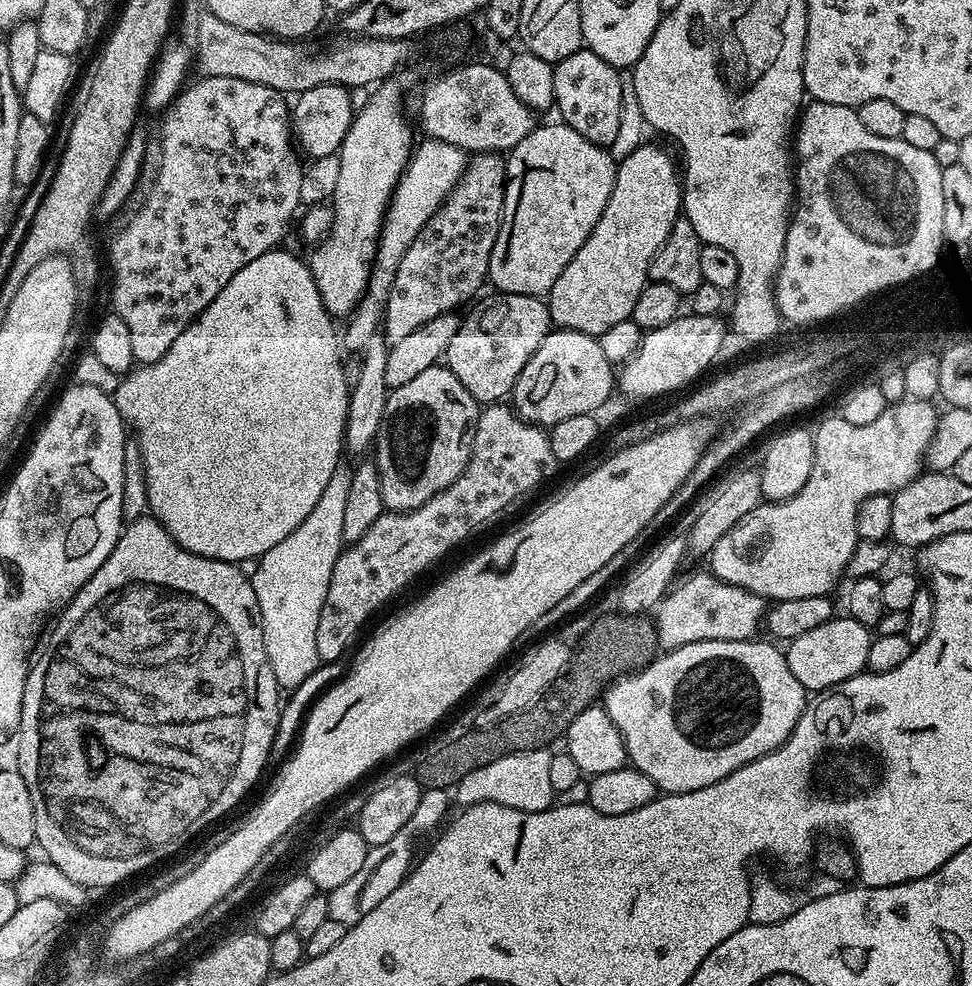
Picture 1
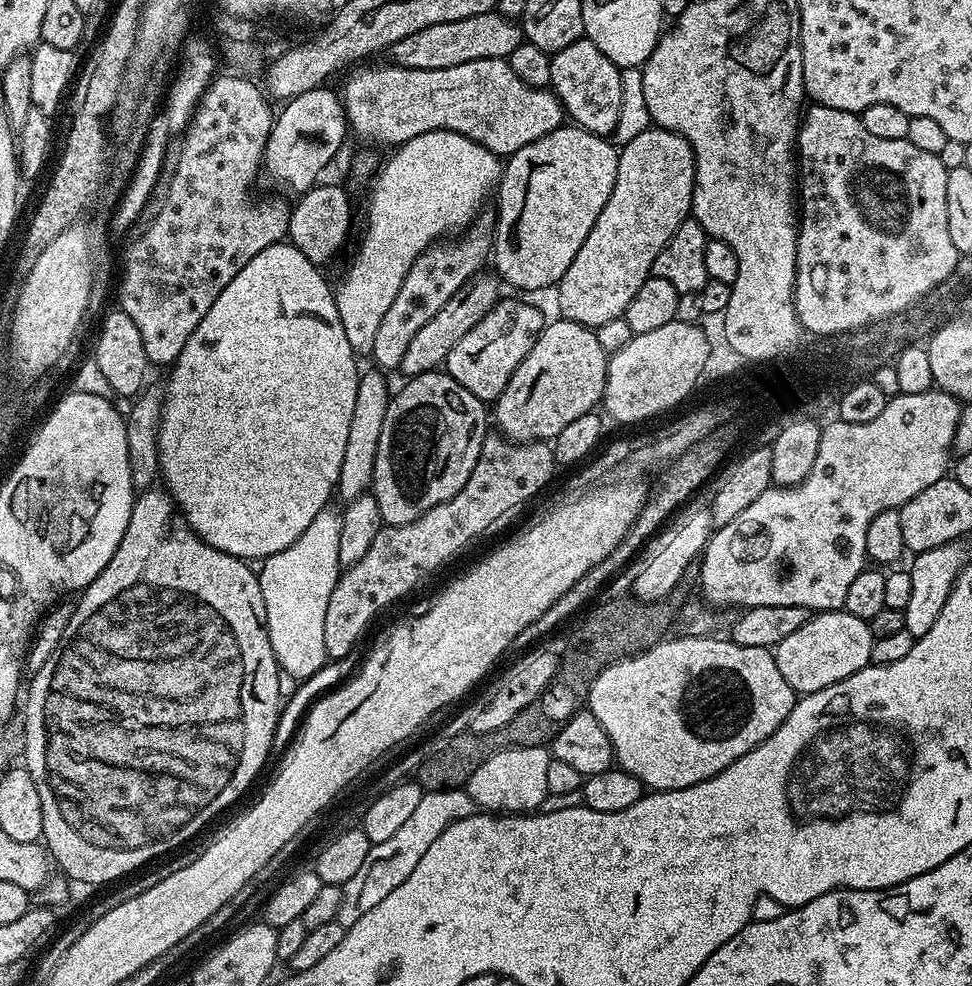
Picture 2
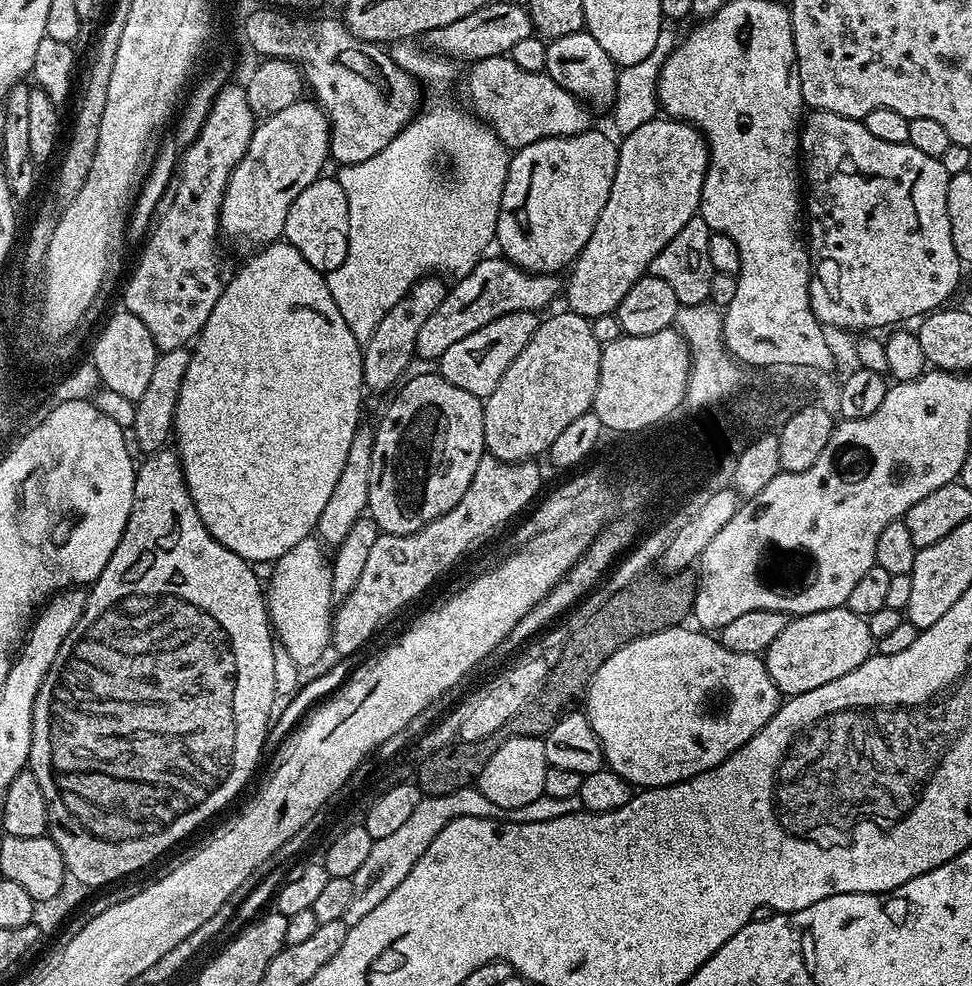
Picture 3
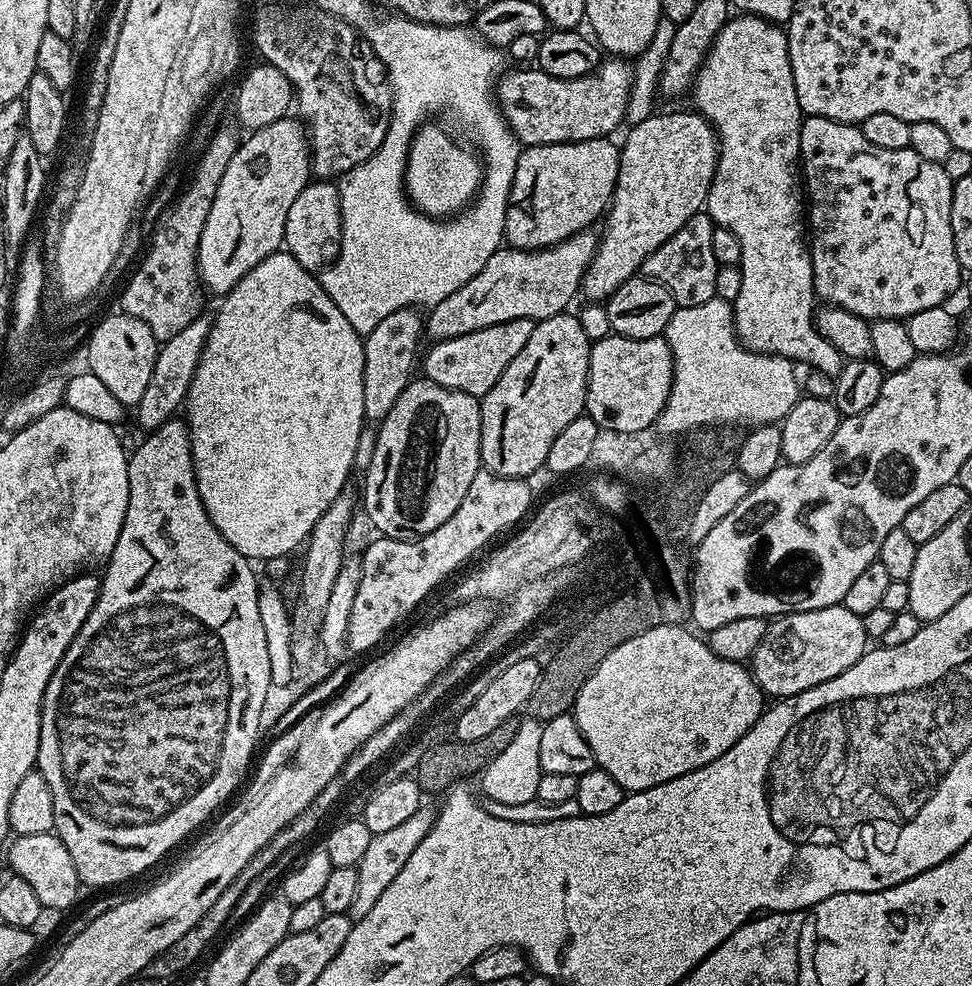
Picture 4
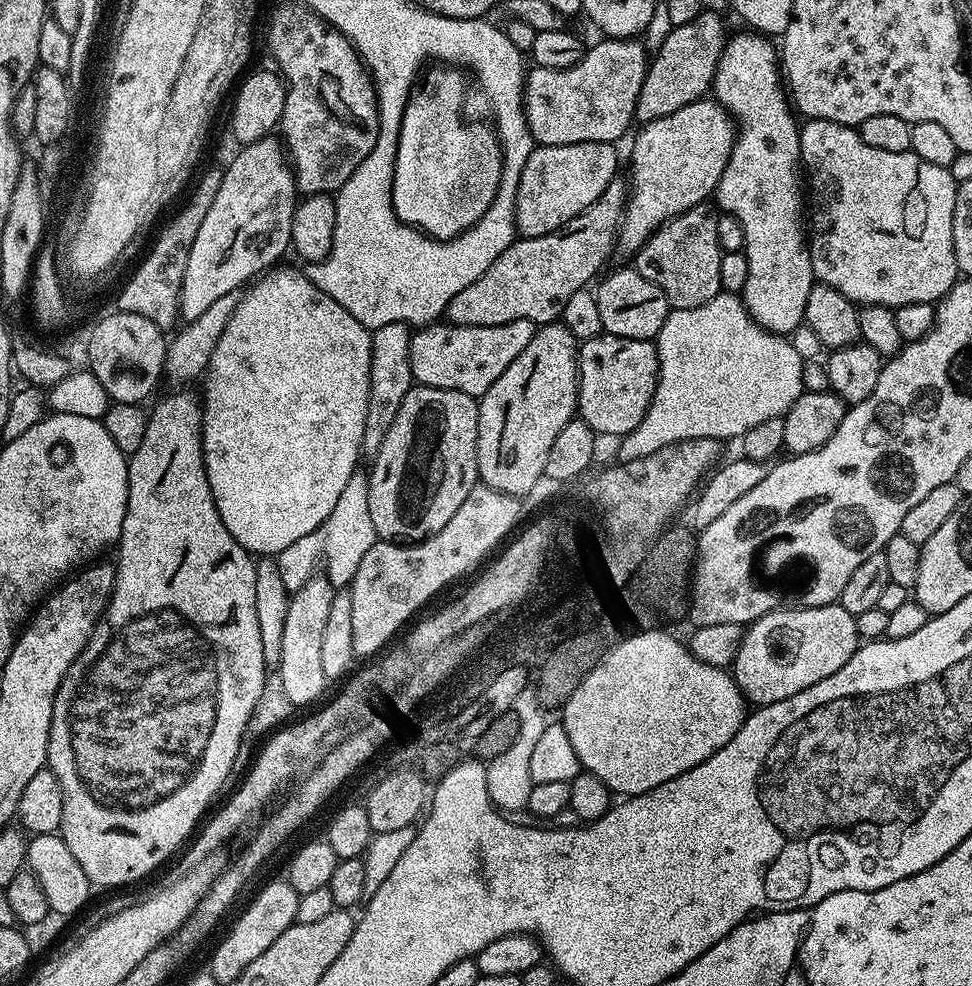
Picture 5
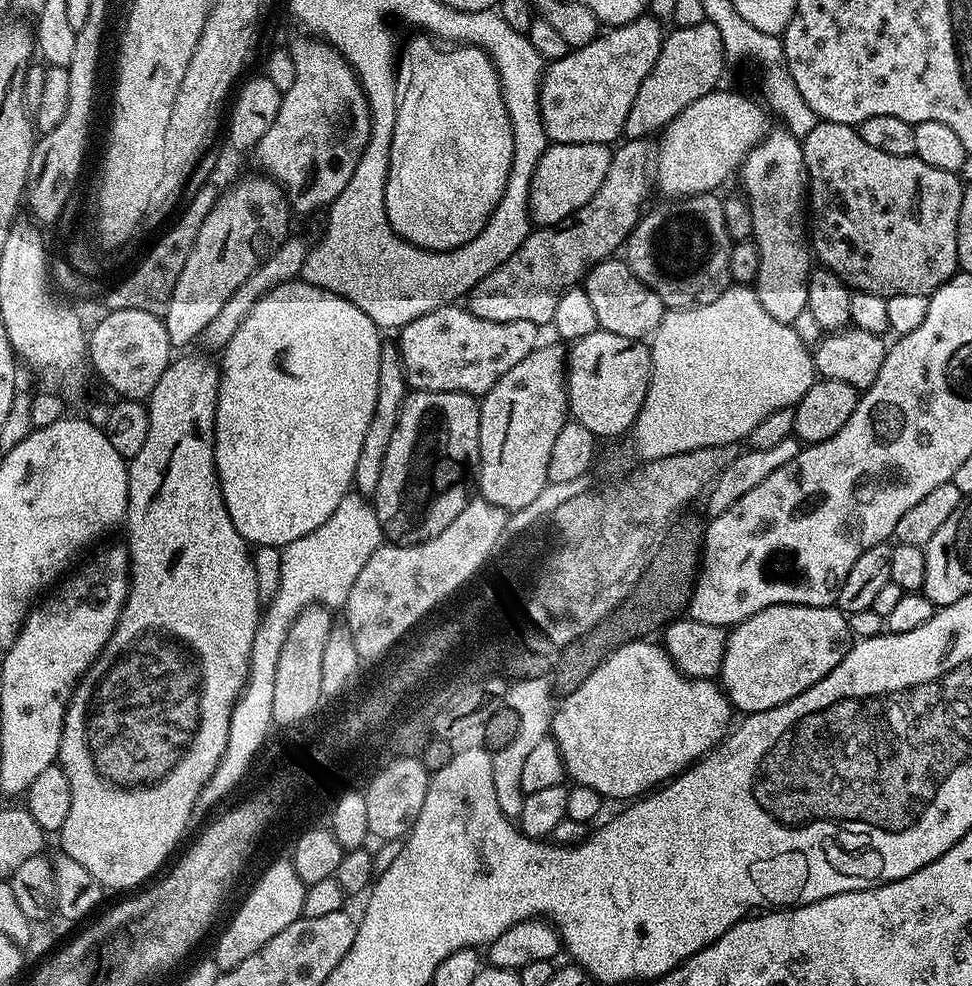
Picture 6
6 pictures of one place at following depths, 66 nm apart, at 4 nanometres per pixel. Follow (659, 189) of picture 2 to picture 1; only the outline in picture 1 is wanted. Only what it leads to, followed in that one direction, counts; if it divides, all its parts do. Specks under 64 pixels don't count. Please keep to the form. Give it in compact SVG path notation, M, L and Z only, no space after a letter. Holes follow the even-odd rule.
M645 142L624 160L616 165L614 190L610 190L610 202L606 202L606 210L602 210L602 218L590 230L590 238L582 242L582 250L570 258L570 266L558 274L558 282L548 291L546 303L548 313L556 328L578 330L582 334L590 334L599 338L610 326L618 326L618 322L632 319L634 302L638 302L638 294L642 294L645 284L649 283L648 271L654 254L666 242L666 234L670 234L670 226L682 216L682 176L678 164L664 148Z

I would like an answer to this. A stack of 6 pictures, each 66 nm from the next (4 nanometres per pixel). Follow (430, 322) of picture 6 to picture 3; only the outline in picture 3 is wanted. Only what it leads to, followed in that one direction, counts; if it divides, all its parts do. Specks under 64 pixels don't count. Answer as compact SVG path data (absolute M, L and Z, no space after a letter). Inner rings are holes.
M511 312L502 318L494 318L482 330L474 330L467 338L454 342L446 354L442 354L438 361L438 375L446 378L446 382L454 382L458 390L466 390L475 396L486 398L502 382L502 374L522 354L526 342L534 334L538 323L537 313L534 312Z

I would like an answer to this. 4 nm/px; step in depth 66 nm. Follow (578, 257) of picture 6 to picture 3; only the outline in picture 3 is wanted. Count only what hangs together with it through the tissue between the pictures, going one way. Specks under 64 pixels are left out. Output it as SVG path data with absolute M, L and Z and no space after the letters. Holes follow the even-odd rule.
M489 255L487 258L479 260L474 266L474 270L470 270L470 274L459 277L453 283L456 285L453 288L451 285L445 291L438 310L434 310L434 314L430 314L430 318L426 318L425 324L422 325L422 330L418 330L416 356L419 359L432 360L432 362L439 361L440 356L446 354L446 350L450 350L450 346L454 346L454 342L459 342L462 338L467 338L470 334L474 334L474 330L482 330L482 326L494 322L494 318L502 318L511 312L539 313L540 308L546 307L559 292L561 295L562 280L559 275L527 272L526 269L519 268L517 264L512 264L505 260L503 255L495 255Z

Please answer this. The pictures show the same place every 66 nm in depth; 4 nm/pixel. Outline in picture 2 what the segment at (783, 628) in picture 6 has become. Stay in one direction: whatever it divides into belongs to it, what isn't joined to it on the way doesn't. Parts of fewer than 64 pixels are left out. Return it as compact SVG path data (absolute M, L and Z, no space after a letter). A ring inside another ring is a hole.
M843 610L817 612L809 615L806 626L798 626L794 634L782 638L774 655L782 678L797 694L803 694L834 686L834 682L842 682L842 678L867 668L872 663L872 641L867 620L854 618L854 614Z

